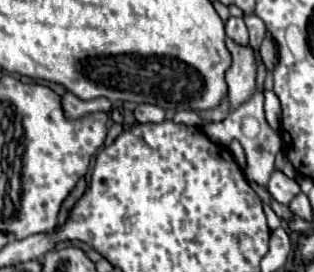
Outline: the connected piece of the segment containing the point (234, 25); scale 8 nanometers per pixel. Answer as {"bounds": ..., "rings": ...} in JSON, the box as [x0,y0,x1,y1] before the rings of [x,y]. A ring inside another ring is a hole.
{"bounds":[225,17,249,45],"rings":[[[229,17],[227,23],[225,23],[225,33],[227,33],[227,37],[231,37],[239,45],[247,45],[249,43],[247,27],[245,27],[243,17]]]}

